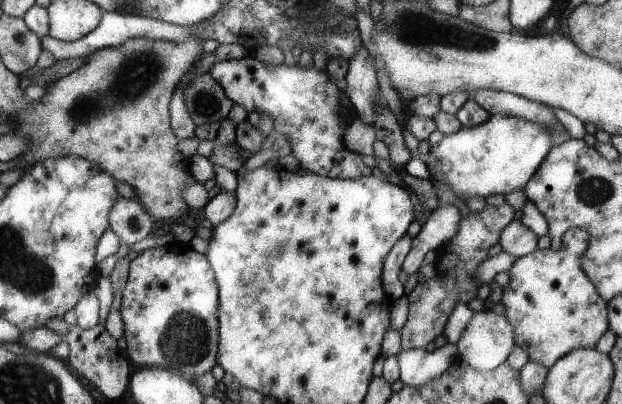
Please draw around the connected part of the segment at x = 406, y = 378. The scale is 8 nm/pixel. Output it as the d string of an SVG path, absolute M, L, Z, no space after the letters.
M446 342L432 352L426 352L419 347L399 351L396 357L400 370L398 379L403 385L415 388L445 372L457 358L457 354L455 345Z

